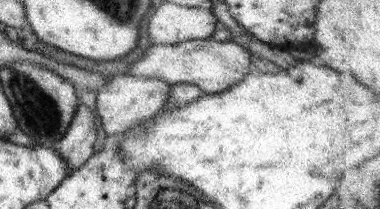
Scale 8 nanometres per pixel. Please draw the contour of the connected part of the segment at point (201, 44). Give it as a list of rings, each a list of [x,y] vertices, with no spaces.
[[[235,39],[227,41],[189,40],[173,45],[149,46],[144,55],[128,66],[125,74],[160,79],[168,84],[192,84],[204,94],[219,93],[240,82],[252,70],[252,55]]]

